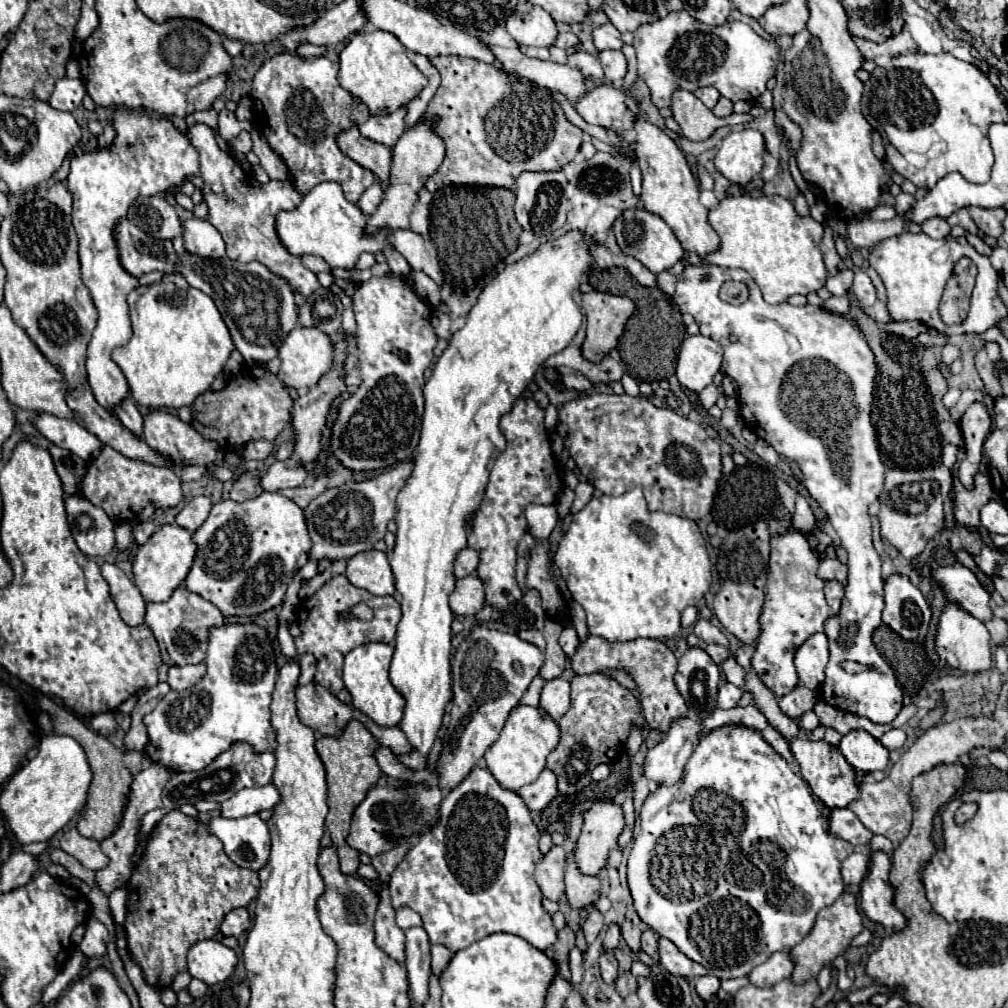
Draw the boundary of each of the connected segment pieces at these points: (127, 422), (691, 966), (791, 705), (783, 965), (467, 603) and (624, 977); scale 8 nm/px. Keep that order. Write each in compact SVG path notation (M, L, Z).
M126 399L122 405L116 407L116 415L122 421L122 425L134 433L136 437L142 437L144 431L144 417L140 413L140 409L136 407L136 403L132 399Z
M660 937L658 941L658 955L660 955L660 965L672 975L682 975L686 979L692 979L708 973L702 965L688 961L688 957L684 957L684 953L680 953L676 945L666 937Z
M798 685L796 689L792 689L792 693L784 695L784 697L778 701L778 705L780 705L780 709L782 709L784 715L796 719L796 717L800 717L802 713L810 711L810 709L816 705L816 701L818 701L818 693L816 693L816 691L810 691L808 687Z
M774 953L768 957L762 965L754 967L748 975L750 983L756 987L772 987L784 979L790 977L792 973L792 961L788 959L788 953Z
M476 575L456 581L454 591L450 593L450 609L460 617L474 617L484 607L484 585Z
M628 971L620 973L618 979L616 979L616 991L618 991L622 997L626 997L628 993L634 993L634 991L636 991L636 985L638 985L636 977L634 977L632 973L628 973Z

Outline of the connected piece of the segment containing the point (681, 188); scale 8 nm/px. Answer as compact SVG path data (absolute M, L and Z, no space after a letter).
M640 115L634 121L636 141L634 141L634 153L636 163L642 171L642 203L650 213L658 213L676 233L682 247L690 253L688 263L702 263L702 257L710 251L714 251L720 243L716 231L708 225L708 209L698 201L700 189L696 183L696 177L692 175L684 153L680 147L656 125L642 119Z

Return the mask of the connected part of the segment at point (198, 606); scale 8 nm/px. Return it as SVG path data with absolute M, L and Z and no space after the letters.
M178 587L168 601L146 605L144 623L152 629L156 641L166 647L168 657L170 657L168 661L170 667L182 667L182 665L204 661L208 639L210 639L210 629L222 627L224 617L214 605L208 605L208 601L204 601L200 595L188 593L184 587Z

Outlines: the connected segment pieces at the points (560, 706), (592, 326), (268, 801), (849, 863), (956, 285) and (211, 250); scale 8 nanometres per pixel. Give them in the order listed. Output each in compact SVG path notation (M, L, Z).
M560 677L546 681L540 693L540 707L558 721L570 707L570 683Z
M590 291L582 295L582 309L586 313L582 355L592 363L600 363L618 345L624 325L634 313L634 303L628 297Z
M272 783L264 787L250 787L238 791L234 797L220 803L220 815L228 819L246 817L260 813L264 809L274 809L274 805L280 801L280 795Z
M856 851L856 853L848 855L842 861L840 871L842 871L842 879L848 887L854 887L856 883L860 885L860 881L866 877L866 871L868 871L868 853Z
M960 259L954 265L954 273L948 279L946 291L942 295L940 303L940 315L942 321L952 325L960 323L968 315L968 299L974 289L974 279L976 279L976 267L970 259Z
M196 217L182 221L182 239L184 239L184 249L192 255L198 255L204 259L226 257L222 237L218 229L212 227L208 221L202 221Z

